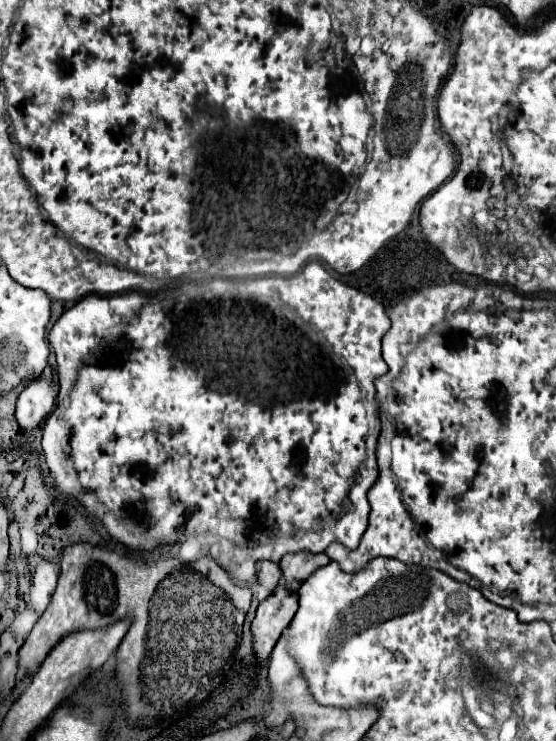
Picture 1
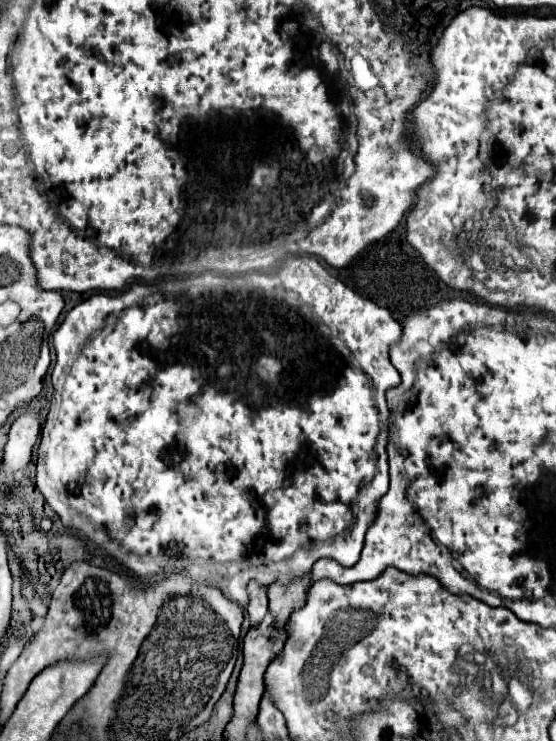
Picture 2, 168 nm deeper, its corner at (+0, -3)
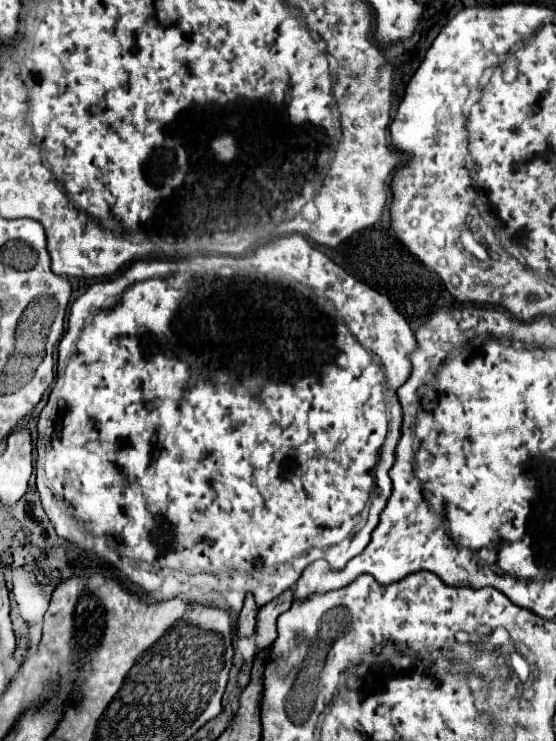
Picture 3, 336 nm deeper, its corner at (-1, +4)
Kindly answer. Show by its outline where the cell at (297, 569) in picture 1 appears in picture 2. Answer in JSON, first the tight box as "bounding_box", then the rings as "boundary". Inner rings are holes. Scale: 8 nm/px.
{"bounding_box":[268,576,310,626],"boundary":[[[302,576],[290,584],[272,584],[268,588],[268,612],[274,618],[274,626],[286,624],[290,614],[306,602],[306,592],[310,588],[310,576]]]}

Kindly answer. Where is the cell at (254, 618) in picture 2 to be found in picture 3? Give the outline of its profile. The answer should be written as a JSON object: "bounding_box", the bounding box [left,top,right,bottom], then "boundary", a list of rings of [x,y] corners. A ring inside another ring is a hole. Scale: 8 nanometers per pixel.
{"bounding_box":[239,593,259,637],"boundary":[[[247,593],[245,605],[243,605],[241,615],[239,615],[239,637],[251,637],[255,633],[257,611],[259,611],[259,605],[255,603],[253,593]]]}

